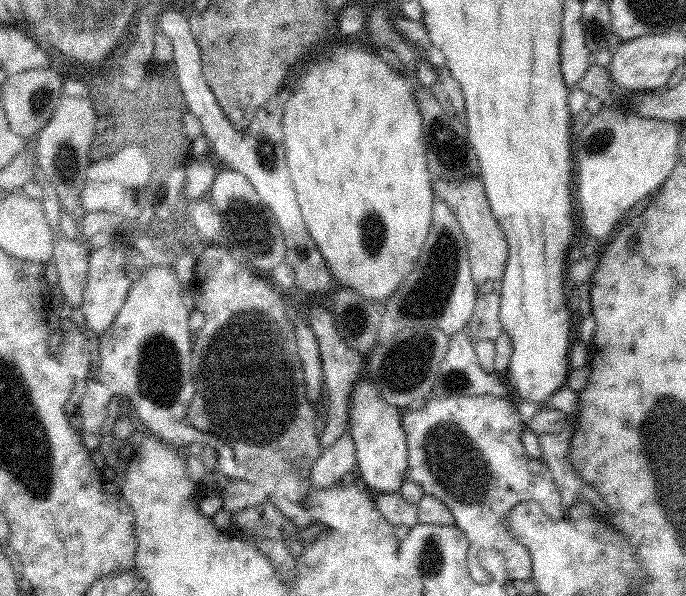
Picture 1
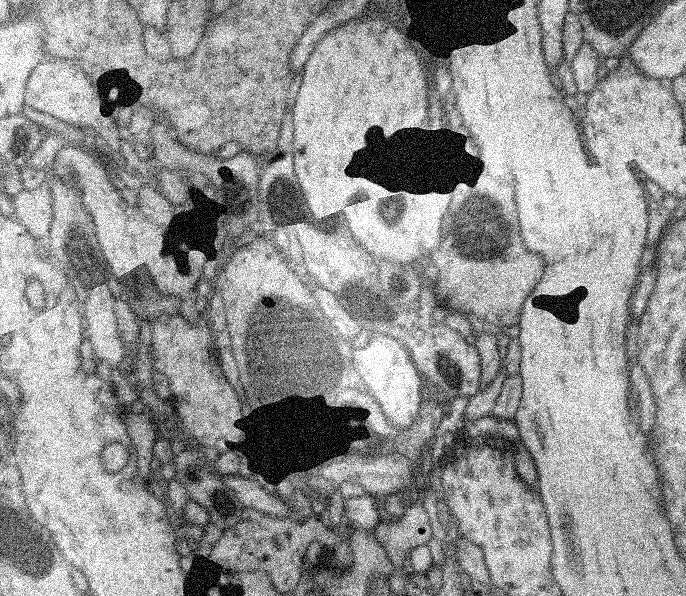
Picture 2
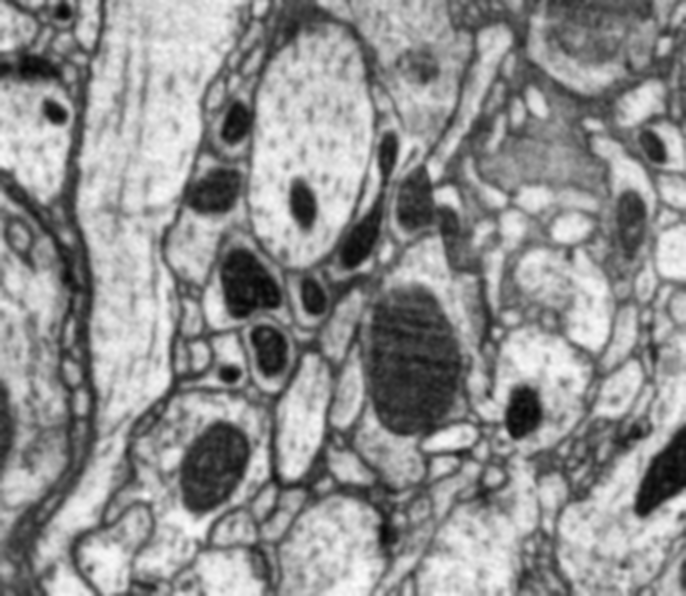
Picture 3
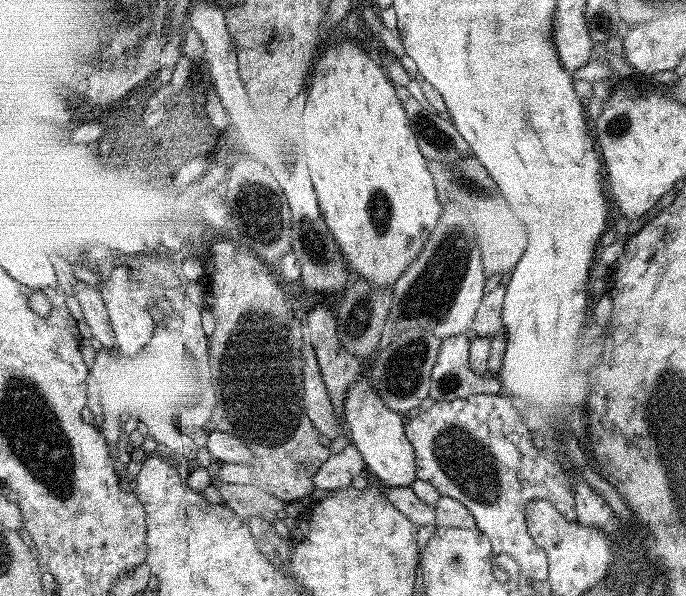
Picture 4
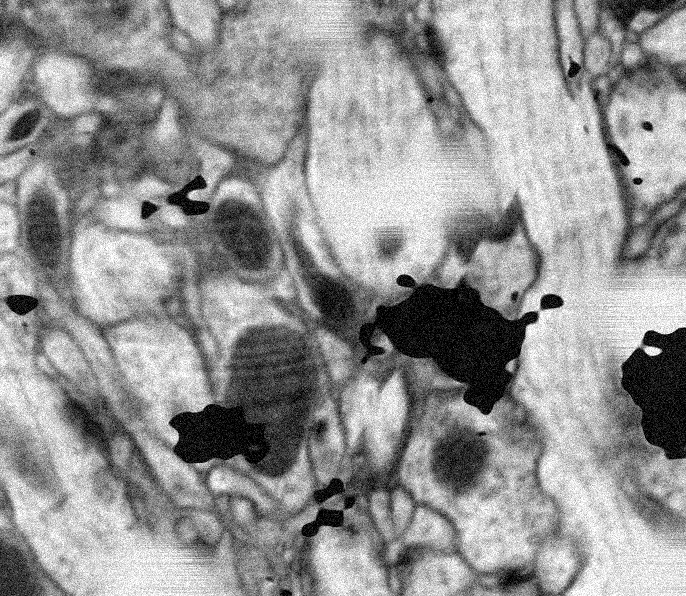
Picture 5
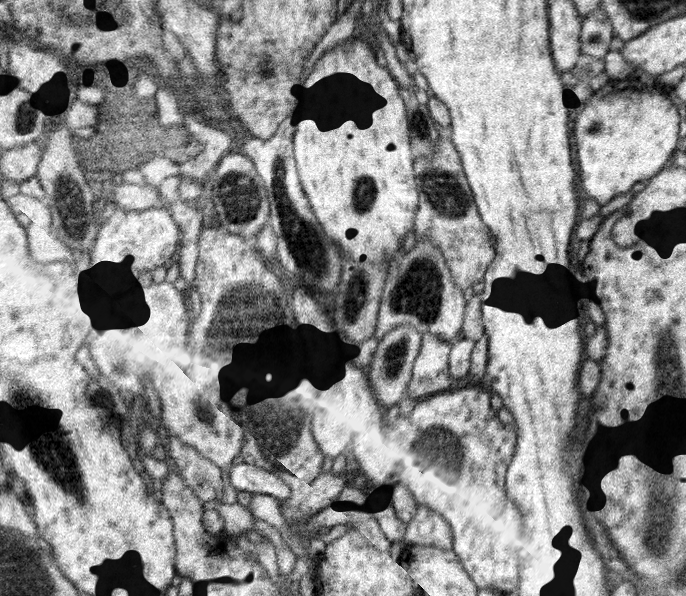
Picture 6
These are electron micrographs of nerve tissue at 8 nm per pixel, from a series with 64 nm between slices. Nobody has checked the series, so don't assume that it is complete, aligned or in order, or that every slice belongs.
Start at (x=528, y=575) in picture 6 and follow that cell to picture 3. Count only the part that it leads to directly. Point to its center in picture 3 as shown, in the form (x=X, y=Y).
(x=103, y=559)

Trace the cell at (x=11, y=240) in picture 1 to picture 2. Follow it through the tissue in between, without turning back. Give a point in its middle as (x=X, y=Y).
(x=33, y=209)

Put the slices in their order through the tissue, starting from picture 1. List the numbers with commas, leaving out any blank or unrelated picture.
1, 4, 3, 6, 5, 2

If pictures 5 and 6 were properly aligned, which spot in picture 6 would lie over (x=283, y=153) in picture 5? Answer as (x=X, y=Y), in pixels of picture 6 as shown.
(x=275, y=131)

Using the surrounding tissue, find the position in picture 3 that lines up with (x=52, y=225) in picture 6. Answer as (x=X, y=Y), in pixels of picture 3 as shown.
(x=651, y=255)

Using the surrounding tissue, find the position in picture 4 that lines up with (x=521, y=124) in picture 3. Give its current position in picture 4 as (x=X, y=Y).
(x=175, y=95)

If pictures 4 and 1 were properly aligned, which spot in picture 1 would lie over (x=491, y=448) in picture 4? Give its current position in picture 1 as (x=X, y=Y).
(x=486, y=450)

